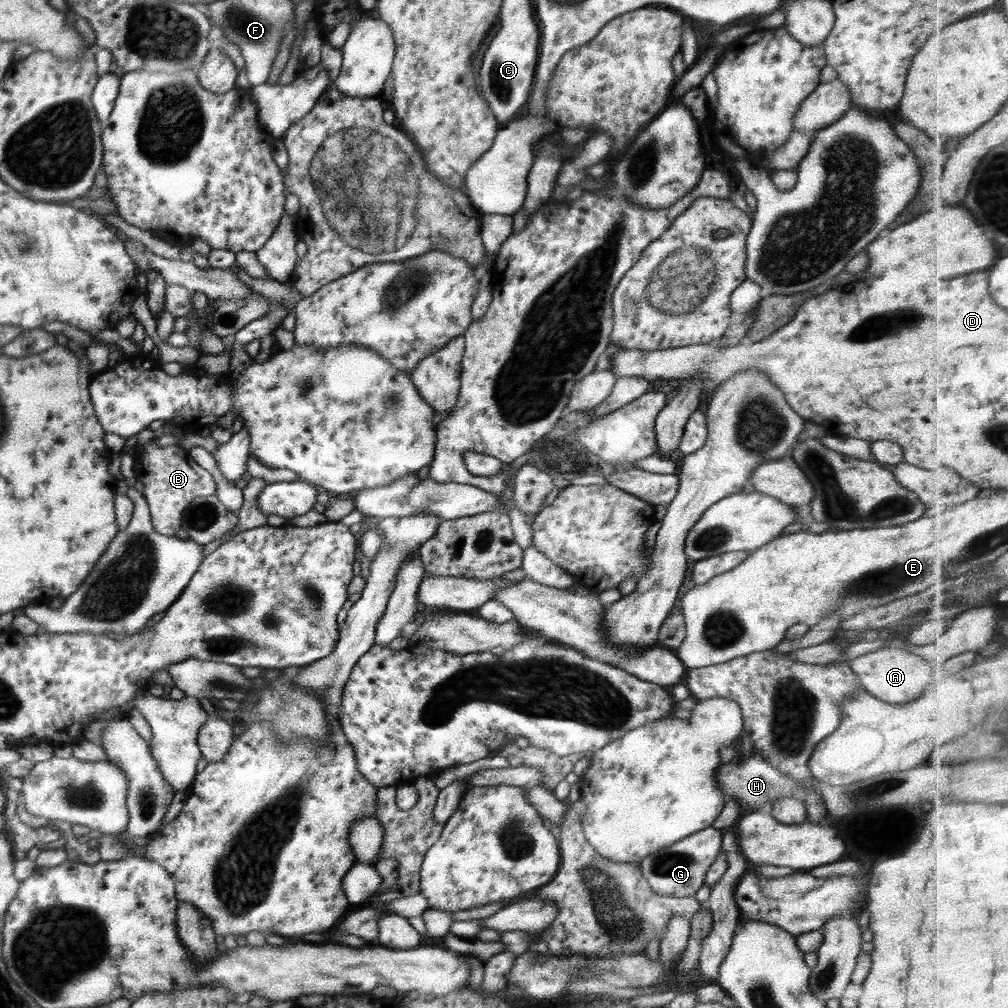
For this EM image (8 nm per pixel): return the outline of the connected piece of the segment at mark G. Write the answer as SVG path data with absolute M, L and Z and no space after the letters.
M708 827L682 838L665 849L647 854L640 860L639 867L650 888L662 896L694 897L698 889L705 884L705 874L723 848L723 833L724 830Z

